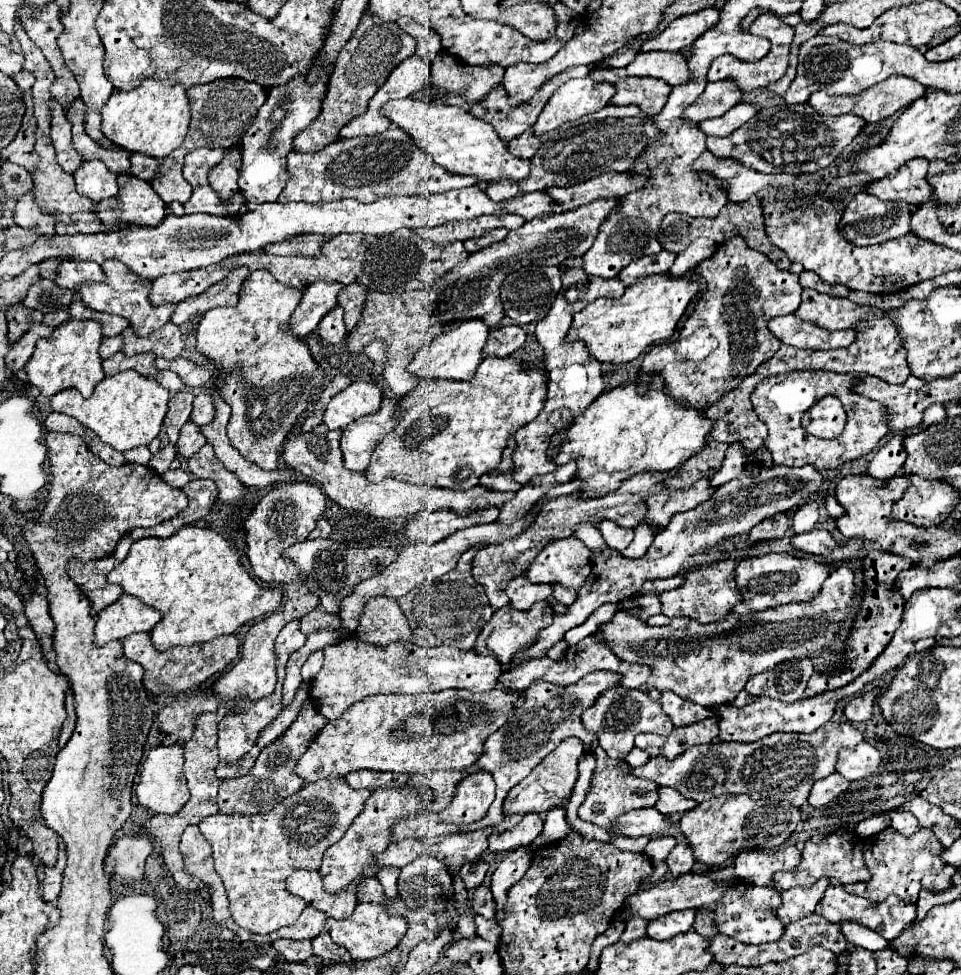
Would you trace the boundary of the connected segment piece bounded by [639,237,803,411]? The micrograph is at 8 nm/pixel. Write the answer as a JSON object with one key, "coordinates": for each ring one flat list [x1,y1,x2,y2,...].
{"coordinates":[[733,237,733,245,731,243,719,245,713,257,699,263,697,273,701,277,705,277,707,291,701,295,695,311,685,321,685,325,679,333,679,341,677,343,665,341,665,343,653,345,651,351,643,359,639,375,645,377,649,373,661,373,665,379,665,391,671,397,705,411,723,393,737,387,743,377,755,373,755,369,761,363,765,363,767,359,773,357,773,353,779,349,781,341,777,341,773,337,773,333,769,333,767,325,773,317,789,315,799,307,803,287,799,283,799,275,789,273,789,271,779,271,775,267,775,263,769,261,767,255,747,247,747,243,741,237]]}

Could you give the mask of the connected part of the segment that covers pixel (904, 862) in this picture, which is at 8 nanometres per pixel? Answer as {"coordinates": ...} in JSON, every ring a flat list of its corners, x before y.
{"coordinates":[[889,827,881,833,877,833,875,839,867,839,863,845,863,857,865,857,865,863,867,863,871,875,873,875,871,881,847,885,845,889,849,893,867,897,877,903,885,901,891,893,901,897,903,901,915,903,919,897,919,891,921,891,923,875,939,873,945,867,945,863,939,857,941,851,943,851,943,845,937,841,937,837,933,837,933,833,929,833,929,829,919,829,917,833,905,837]]}

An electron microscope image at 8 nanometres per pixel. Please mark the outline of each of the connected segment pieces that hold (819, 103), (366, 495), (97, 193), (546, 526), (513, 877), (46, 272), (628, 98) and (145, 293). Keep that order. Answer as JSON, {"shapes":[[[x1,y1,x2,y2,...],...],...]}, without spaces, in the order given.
{"shapes":[[[895,75,895,77,889,77,869,89,865,89,863,93,859,95,847,95,847,97,829,97,827,93,823,91,817,91,811,95,811,107,821,113,821,115,843,115,843,113,853,113,853,115,859,115,863,117,867,123,877,123,897,111,901,111,903,107,911,105,915,99,921,99,925,95,925,87,917,81,913,81,911,77,905,77,905,75]],[[321,423,313,431,301,435,299,431,293,431,283,447,283,459,285,463,311,479,313,483,321,485,325,493,339,503,345,509,355,509,365,515,383,517,383,519,395,519,405,515,415,515,421,511,437,511,437,509,453,509,455,513,469,513,473,509,487,509,487,507,501,507,505,501,511,499,513,493,499,493,489,491,481,485,475,485,467,491,453,491,453,489,441,489,441,487,423,487,423,485,409,485,405,481,397,481,395,477,387,477,381,483,369,483,365,473,353,473,345,469,343,453,340,449,341,431,327,431,327,425]],[[99,159,83,161,73,177,77,183,77,193,93,199,95,203,119,193,117,175,113,175]],[[571,493,553,501,547,501,543,505,543,509,537,513,537,519,533,525,529,525,529,529,525,529,519,537,503,541,499,545,485,545,481,549,477,549,475,557,473,557,473,579,477,583,481,583,485,587,485,593,489,597,489,603,493,605,493,609,501,609,505,605,509,605,509,597,505,595,505,585,509,585,509,581,521,573,525,573,531,565,531,561,535,561,535,557,541,553,541,549,555,539,563,539,569,537,573,533,575,523,579,521,591,521,591,523,599,523,603,519,613,519,619,521,619,517,609,517,609,493,605,497,591,497,589,501,585,501,585,497,581,497,581,493]],[[519,847,511,853,507,853,507,857,499,863,499,867,493,873,493,881,491,881,491,891,497,903,497,913,495,919,501,919,501,905,505,905,505,897,507,891,525,875,525,871,531,865,531,847]],[[57,257,57,259,49,259,49,261,41,261,39,263,39,271,41,271,41,277,47,277,51,279,59,267,59,263,63,263,65,259,63,257]],[[625,67,621,69,593,69,589,73,595,81,609,81,617,93,611,97,611,105,637,105,645,119,655,119,667,103,671,87,655,77,629,77]],[[116,259,106,260,101,267,107,275,105,281,101,281,101,283,83,283,81,289,79,289,81,301,85,301,85,305,89,309,129,319,131,327,135,329,135,333,139,337,145,337,145,335,153,333,155,329,159,329,161,325,165,325,167,321,171,321,171,315,173,315,177,305,175,303,173,305,153,305,149,301,151,281,145,281,143,277,137,277,131,269,127,269,125,265,121,265,121,261]]]}

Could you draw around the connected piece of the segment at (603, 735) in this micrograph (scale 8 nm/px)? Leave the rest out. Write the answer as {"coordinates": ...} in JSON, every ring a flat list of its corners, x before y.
{"coordinates":[[613,687,607,689,595,705,583,711,581,715,583,727,593,731,599,737,599,745,607,751,613,759,625,759,625,755,633,749,633,741,639,733,655,733,655,735,669,735,673,731,673,723,661,711,661,703,649,699,647,691,641,689,625,689]]}

